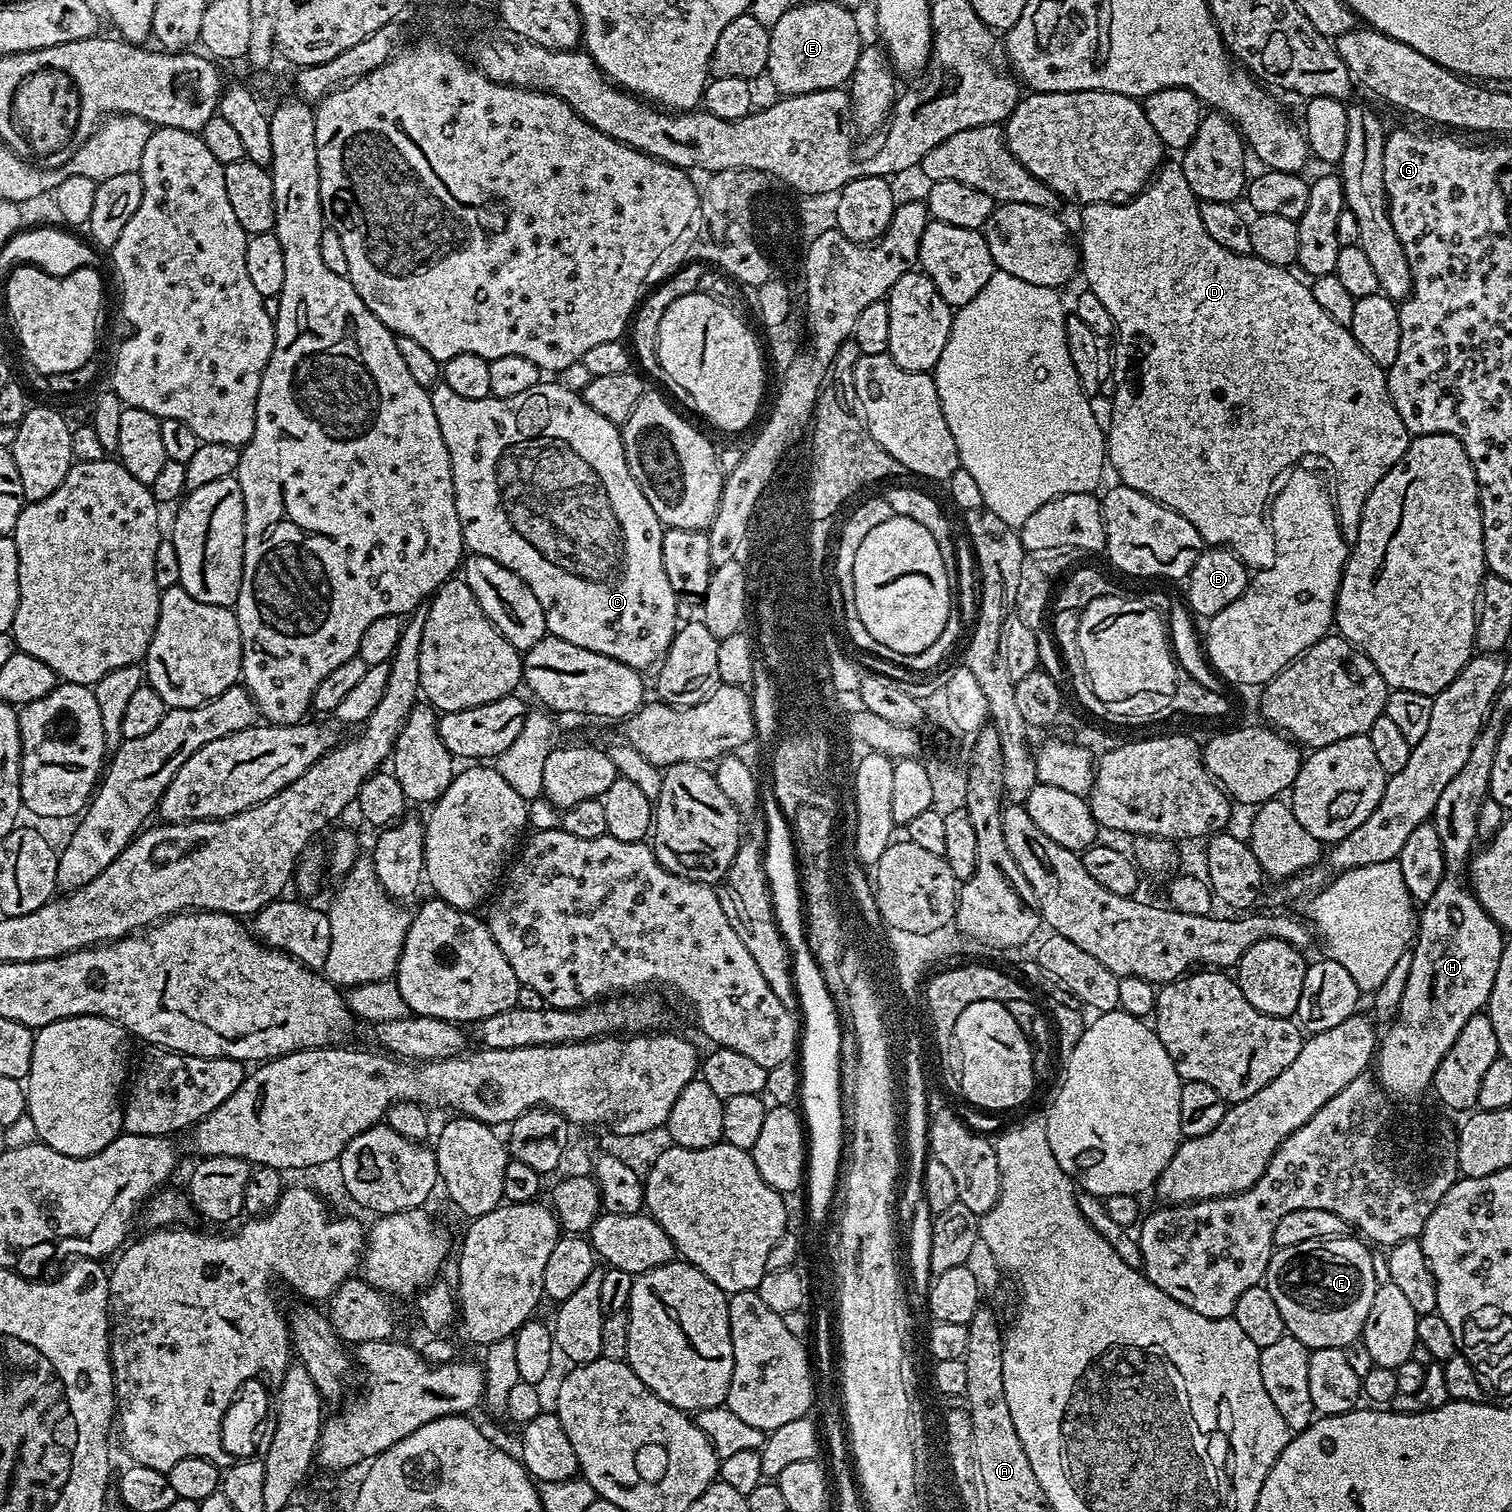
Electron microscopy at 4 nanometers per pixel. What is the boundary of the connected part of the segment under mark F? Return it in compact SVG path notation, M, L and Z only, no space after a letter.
M1352 1234L1329 1236L1310 1242L1298 1242L1298 1246L1276 1248L1272 1253L1262 1283L1270 1290L1274 1303L1282 1313L1287 1335L1298 1338L1298 1342L1302 1342L1309 1350L1345 1349L1350 1342L1361 1339L1366 1314L1370 1314L1370 1306L1374 1302L1378 1279L1376 1280L1376 1264L1368 1253L1369 1245L1363 1239L1360 1240L1355 1240Z

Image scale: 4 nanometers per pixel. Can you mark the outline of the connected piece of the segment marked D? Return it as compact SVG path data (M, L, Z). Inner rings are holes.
M1165 163L1159 169L1158 175L1145 187L1144 191L1125 199L1123 202L1109 202L1106 204L1085 204L1080 216L1080 228L1084 233L1081 234L1080 240L1078 236L1078 260L1082 265L1082 276L1088 279L1086 284L1087 291L1098 294L1102 306L1106 306L1106 310L1110 310L1110 318L1114 325L1115 335L1120 335L1120 353L1117 354L1116 360L1120 363L1120 381L1116 384L1116 393L1112 396L1112 413L1109 414L1108 420L1106 416L1106 456L1110 461L1110 468L1117 472L1119 483L1130 486L1134 490L1138 490L1142 494L1146 494L1150 498L1157 500L1159 504L1166 505L1170 510L1174 510L1178 514L1182 514L1182 518L1186 518L1186 522L1190 522L1194 526L1194 530L1198 530L1198 534L1203 538L1205 545L1223 546L1236 553L1245 566L1252 570L1261 568L1269 568L1274 566L1274 558L1276 557L1276 547L1274 546L1274 534L1270 527L1269 521L1266 519L1266 513L1270 508L1270 497L1273 495L1274 487L1272 483L1276 480L1279 472L1287 473L1293 466L1299 462L1303 456L1325 456L1332 463L1332 468L1336 471L1336 492L1334 488L1334 503L1338 509L1340 518L1340 531L1344 533L1345 540L1355 542L1358 538L1358 530L1362 522L1362 514L1364 513L1364 503L1369 494L1374 490L1374 486L1378 486L1380 479L1402 458L1402 454L1407 450L1410 443L1410 433L1406 425L1402 422L1402 418L1398 414L1398 410L1394 406L1394 402L1388 393L1388 378L1385 369L1375 364L1366 354L1366 350L1362 350L1362 346L1358 346L1358 342L1352 337L1351 331L1341 321L1334 319L1330 314L1326 314L1326 310L1322 310L1322 306L1318 304L1314 298L1311 287L1307 283L1303 284L1298 277L1292 273L1287 267L1272 265L1268 261L1264 261L1262 257L1253 254L1241 254L1232 252L1226 246L1222 246L1218 242L1214 242L1214 238L1210 238L1210 234L1206 234L1206 226L1202 226L1202 218L1200 217L1200 201L1196 199L1195 194L1190 190L1190 182L1186 182L1184 171L1181 170L1179 163Z

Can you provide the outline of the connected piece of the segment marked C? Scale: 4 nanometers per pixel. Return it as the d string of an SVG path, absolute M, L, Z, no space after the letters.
M441 382L431 389L430 395L434 414L438 418L438 430L442 430L442 438L450 454L458 522L462 526L465 549L478 556L494 558L494 562L502 562L502 566L521 576L530 586L530 590L534 590L534 598L538 598L546 614L546 626L551 635L566 642L574 642L574 646L606 654L637 670L645 670L644 668L650 667L651 664L652 667L659 665L668 652L670 642L676 636L678 593L670 584L670 578L666 576L666 566L663 565L662 538L666 531L665 525L660 523L658 514L654 514L650 502L646 502L646 494L642 494L634 474L630 474L630 466L624 453L624 437L617 424L591 408L577 389L575 392L564 384L541 382L530 386L530 390L522 394L514 394L514 398L499 400L497 396L491 395L479 400L462 398L462 394L457 394L450 390L450 386Z

